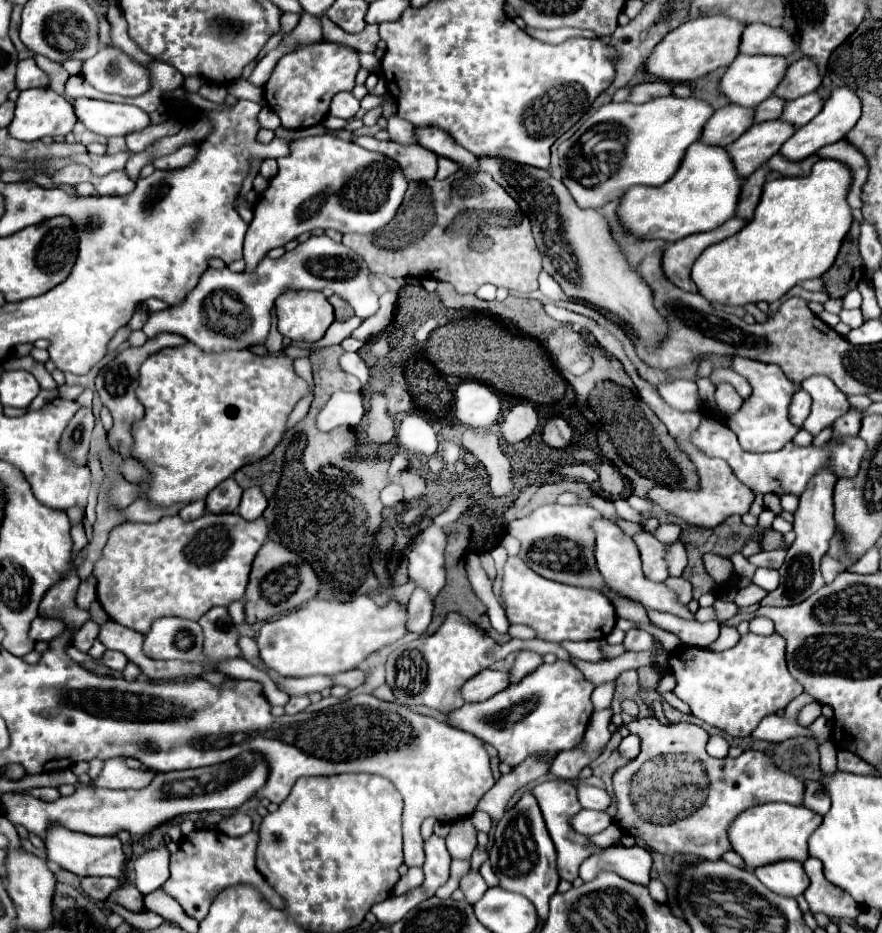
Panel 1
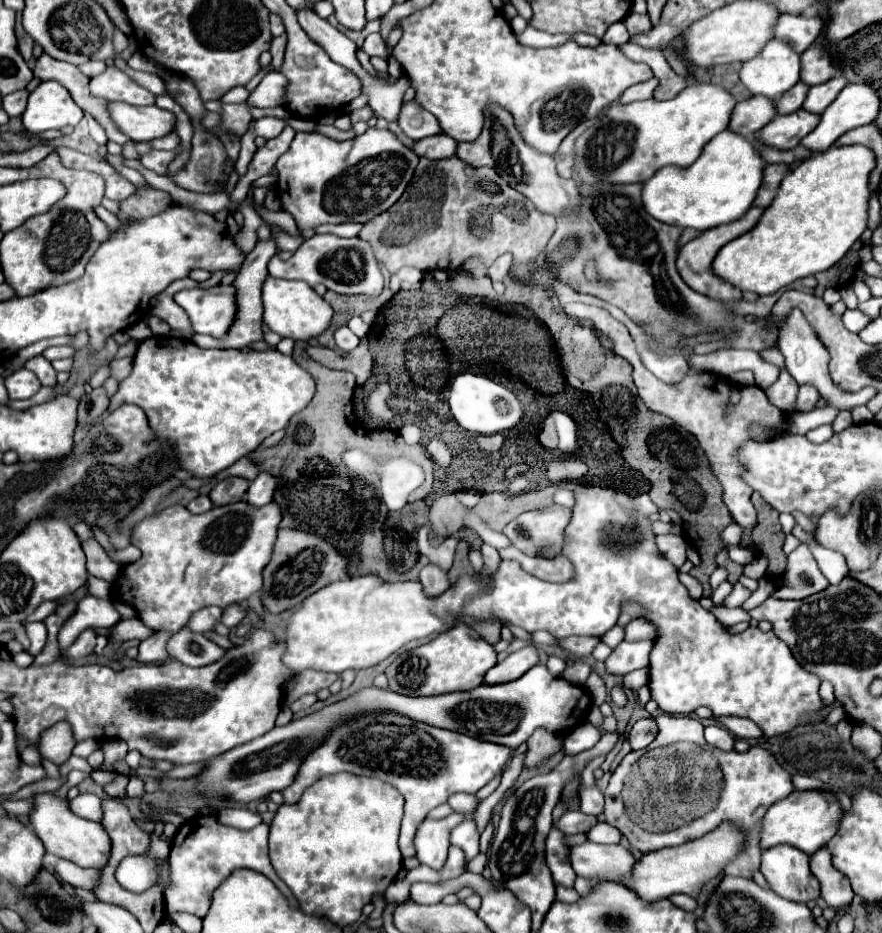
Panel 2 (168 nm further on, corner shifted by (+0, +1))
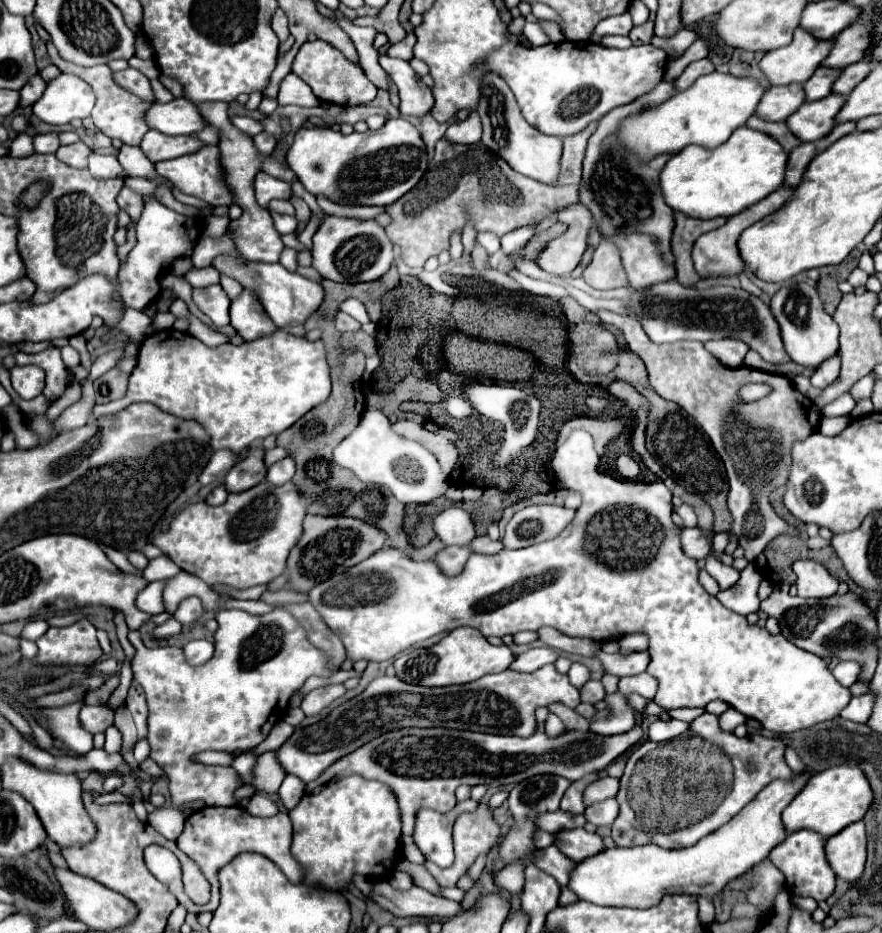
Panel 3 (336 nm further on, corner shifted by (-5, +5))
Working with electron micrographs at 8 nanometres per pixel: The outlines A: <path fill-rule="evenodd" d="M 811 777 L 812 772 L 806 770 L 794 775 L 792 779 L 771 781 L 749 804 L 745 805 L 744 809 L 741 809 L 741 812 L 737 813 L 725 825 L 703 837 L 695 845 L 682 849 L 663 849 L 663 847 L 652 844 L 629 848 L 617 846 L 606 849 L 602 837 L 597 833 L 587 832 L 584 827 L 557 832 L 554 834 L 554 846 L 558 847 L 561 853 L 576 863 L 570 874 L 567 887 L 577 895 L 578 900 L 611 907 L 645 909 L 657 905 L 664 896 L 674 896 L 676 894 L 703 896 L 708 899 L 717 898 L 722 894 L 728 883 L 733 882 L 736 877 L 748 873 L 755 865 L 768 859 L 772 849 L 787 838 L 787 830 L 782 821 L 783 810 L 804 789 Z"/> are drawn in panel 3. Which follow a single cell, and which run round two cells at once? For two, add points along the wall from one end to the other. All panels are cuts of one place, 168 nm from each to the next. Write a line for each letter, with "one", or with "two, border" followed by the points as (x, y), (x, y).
A: two, border (605, 849), (603, 848), (595, 855), (587, 856), (576, 864)

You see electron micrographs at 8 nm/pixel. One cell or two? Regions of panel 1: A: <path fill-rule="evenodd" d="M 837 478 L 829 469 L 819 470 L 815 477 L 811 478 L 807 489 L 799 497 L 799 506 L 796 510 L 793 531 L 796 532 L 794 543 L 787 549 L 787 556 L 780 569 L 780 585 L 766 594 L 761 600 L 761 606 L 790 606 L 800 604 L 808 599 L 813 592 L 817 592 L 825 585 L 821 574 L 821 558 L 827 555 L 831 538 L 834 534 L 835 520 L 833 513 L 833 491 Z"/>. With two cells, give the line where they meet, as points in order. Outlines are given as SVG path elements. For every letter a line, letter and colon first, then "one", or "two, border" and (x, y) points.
A: one

